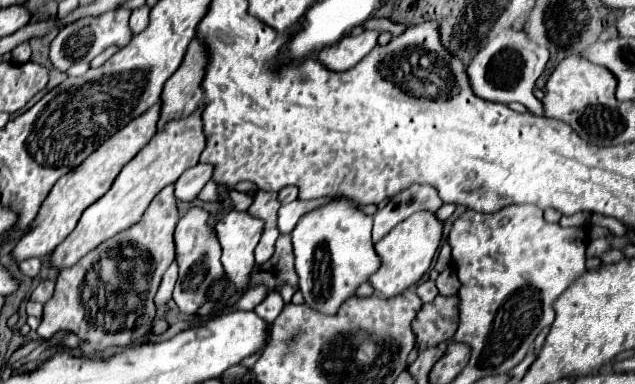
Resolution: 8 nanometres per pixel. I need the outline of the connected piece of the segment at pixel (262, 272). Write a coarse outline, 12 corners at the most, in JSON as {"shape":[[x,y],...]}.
{"shape":[[280,234],[274,256],[254,268],[250,286],[298,286],[294,250]]}

